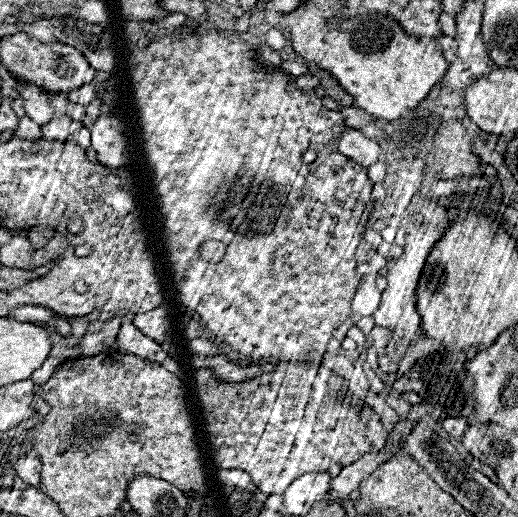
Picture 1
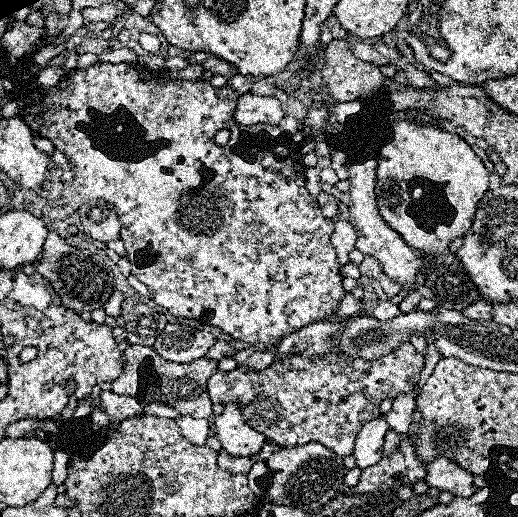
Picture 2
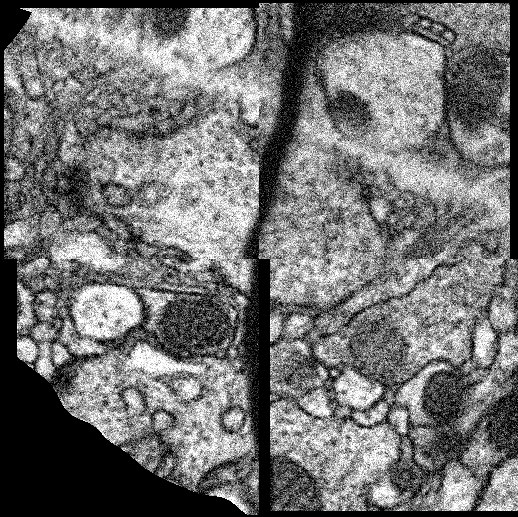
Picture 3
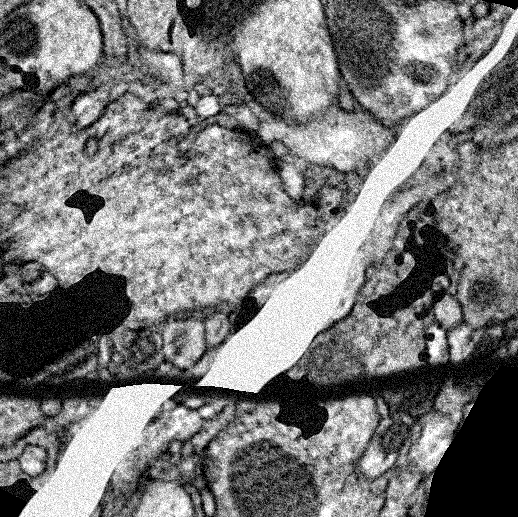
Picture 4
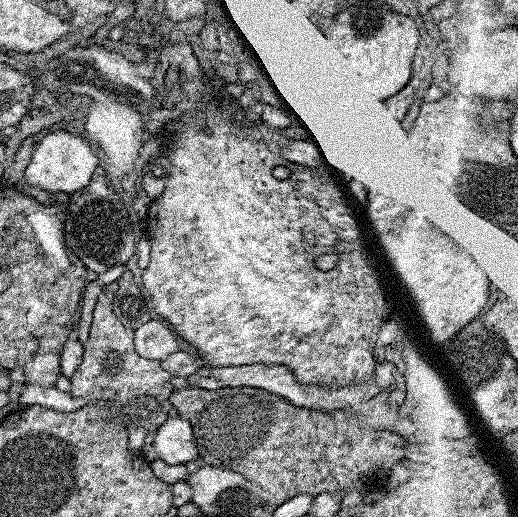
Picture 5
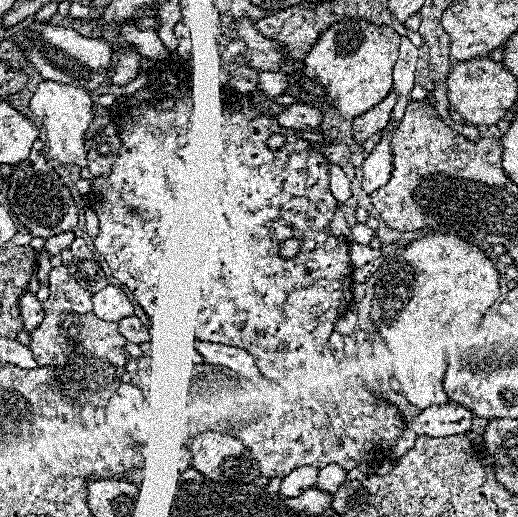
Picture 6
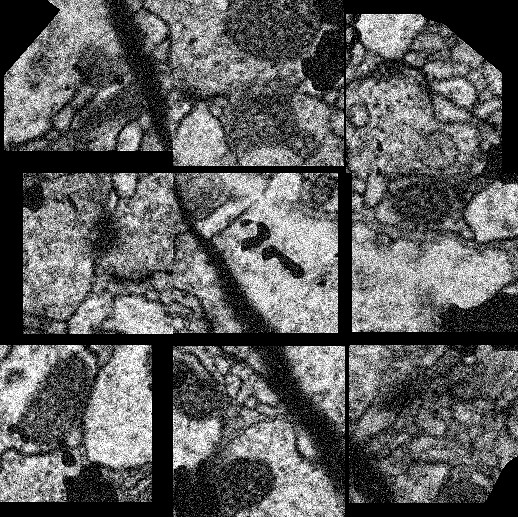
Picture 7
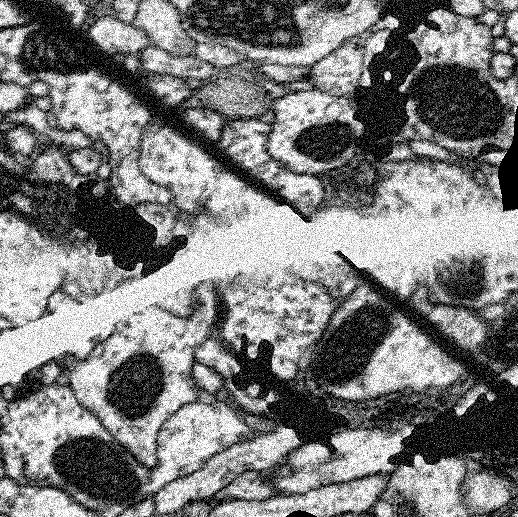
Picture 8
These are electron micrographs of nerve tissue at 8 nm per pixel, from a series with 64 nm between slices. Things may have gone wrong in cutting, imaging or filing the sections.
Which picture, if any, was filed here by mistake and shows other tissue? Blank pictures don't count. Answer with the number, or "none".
8

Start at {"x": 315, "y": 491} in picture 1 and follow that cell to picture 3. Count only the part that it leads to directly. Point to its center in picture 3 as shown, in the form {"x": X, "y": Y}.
{"x": 485, "y": 337}

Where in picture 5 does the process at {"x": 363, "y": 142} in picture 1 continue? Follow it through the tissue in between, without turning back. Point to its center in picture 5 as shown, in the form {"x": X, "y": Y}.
{"x": 303, "y": 153}

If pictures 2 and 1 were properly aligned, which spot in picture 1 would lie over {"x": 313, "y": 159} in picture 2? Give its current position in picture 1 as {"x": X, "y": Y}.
{"x": 383, "y": 214}

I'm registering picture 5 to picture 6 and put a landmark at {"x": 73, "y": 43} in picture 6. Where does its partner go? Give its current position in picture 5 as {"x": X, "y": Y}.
{"x": 124, "y": 69}

